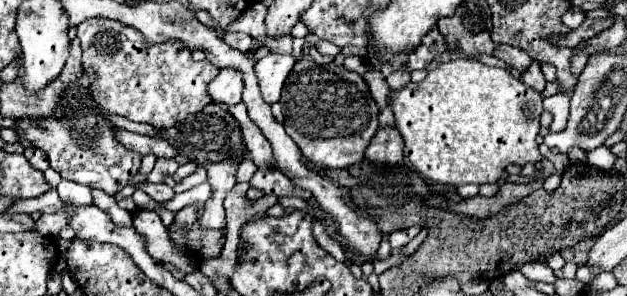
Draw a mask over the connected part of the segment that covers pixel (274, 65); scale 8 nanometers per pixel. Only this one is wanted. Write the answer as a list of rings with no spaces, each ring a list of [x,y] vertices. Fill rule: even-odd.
[[[268,52],[264,58],[256,62],[256,76],[258,76],[260,92],[268,104],[280,100],[284,80],[292,72],[294,64],[296,60],[292,54],[276,54],[276,52]]]

